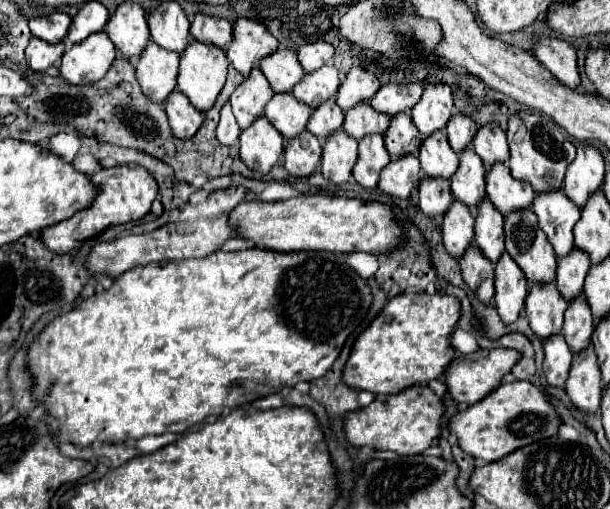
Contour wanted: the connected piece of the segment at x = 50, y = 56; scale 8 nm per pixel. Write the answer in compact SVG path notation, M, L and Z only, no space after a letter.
M31 38L27 50L25 50L25 58L27 58L27 66L33 72L45 72L47 68L51 68L65 52L65 44L47 44L41 42L37 38Z

